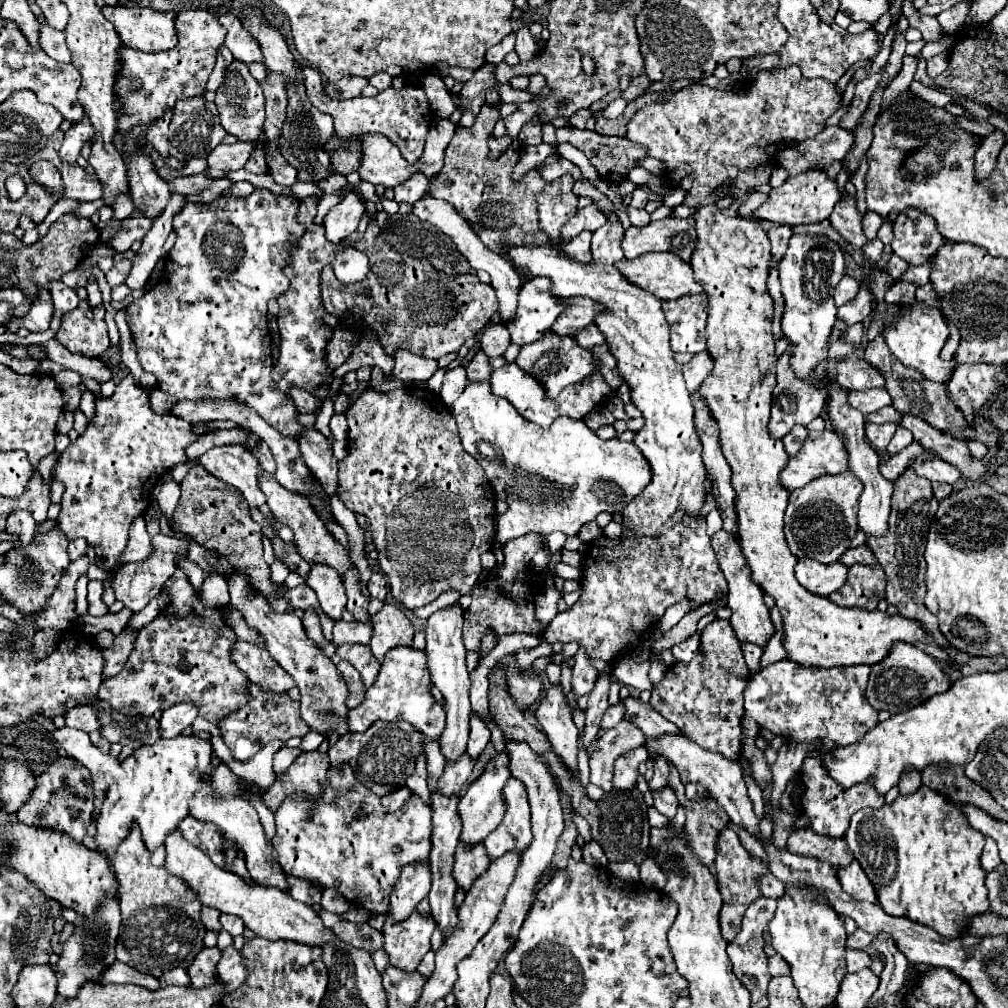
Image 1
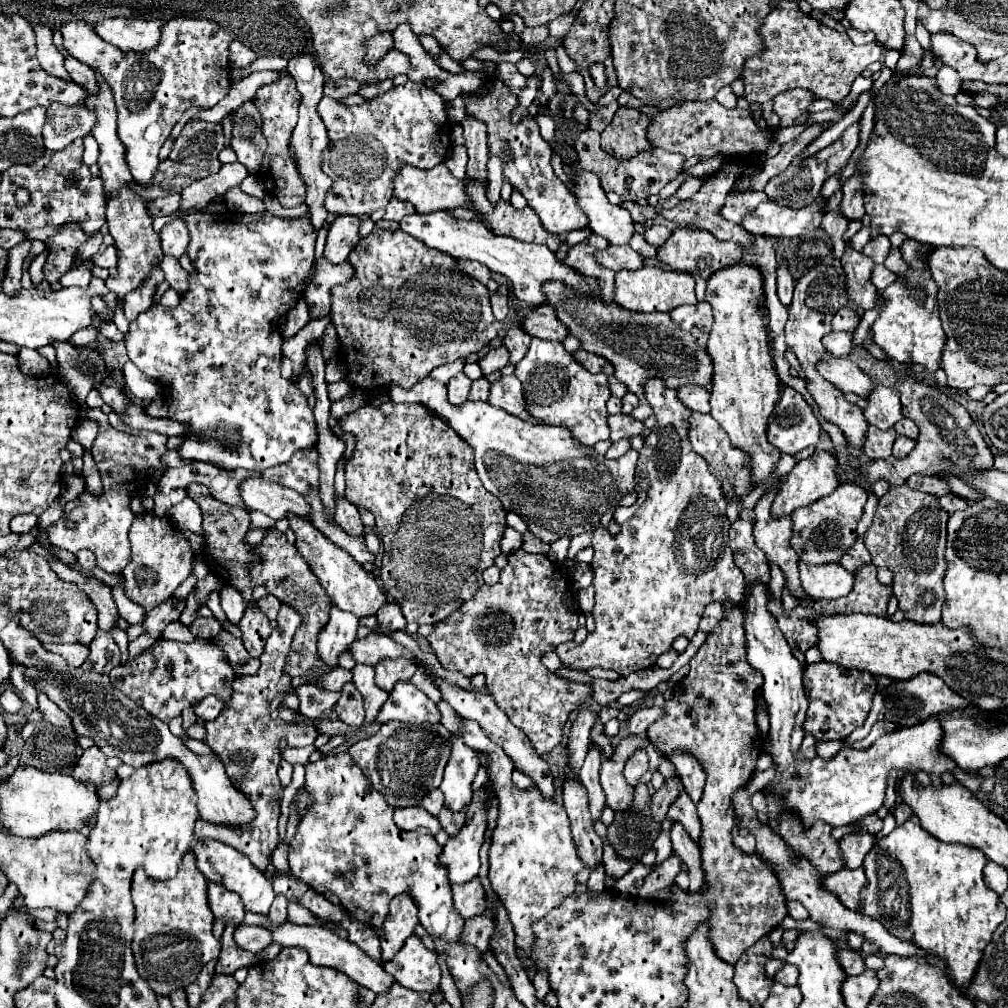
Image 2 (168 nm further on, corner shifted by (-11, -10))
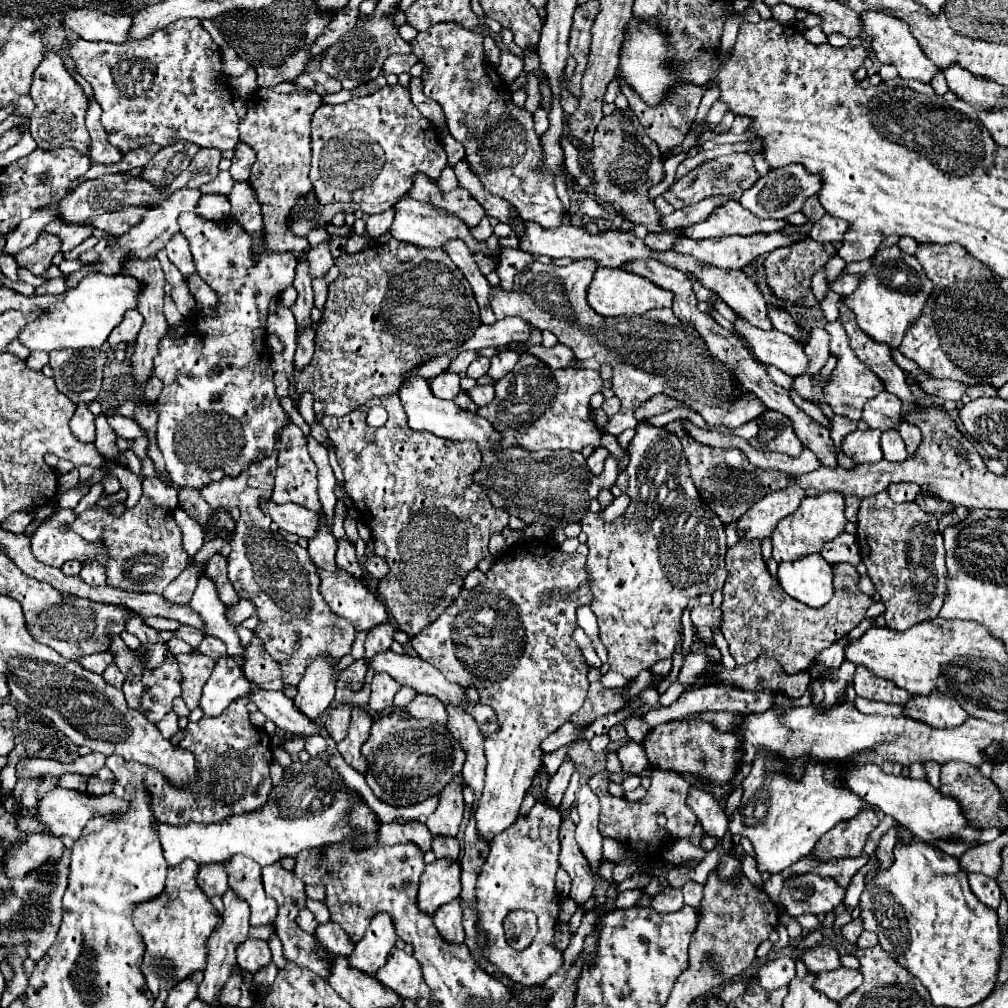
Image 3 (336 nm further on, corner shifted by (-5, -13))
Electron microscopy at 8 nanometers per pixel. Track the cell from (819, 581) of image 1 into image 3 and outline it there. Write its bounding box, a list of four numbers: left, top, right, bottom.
[777,554,833,608]

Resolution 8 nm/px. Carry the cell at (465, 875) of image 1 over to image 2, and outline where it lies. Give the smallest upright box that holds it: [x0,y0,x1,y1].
[451,877,485,919]

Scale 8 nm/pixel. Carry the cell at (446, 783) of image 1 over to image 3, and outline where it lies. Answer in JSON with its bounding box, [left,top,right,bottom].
[433,838,459,858]

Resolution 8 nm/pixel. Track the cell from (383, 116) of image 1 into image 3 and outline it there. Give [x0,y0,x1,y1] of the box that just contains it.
[309,84,449,216]

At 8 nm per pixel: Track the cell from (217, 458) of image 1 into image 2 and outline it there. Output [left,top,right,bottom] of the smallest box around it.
[239,477,309,519]

